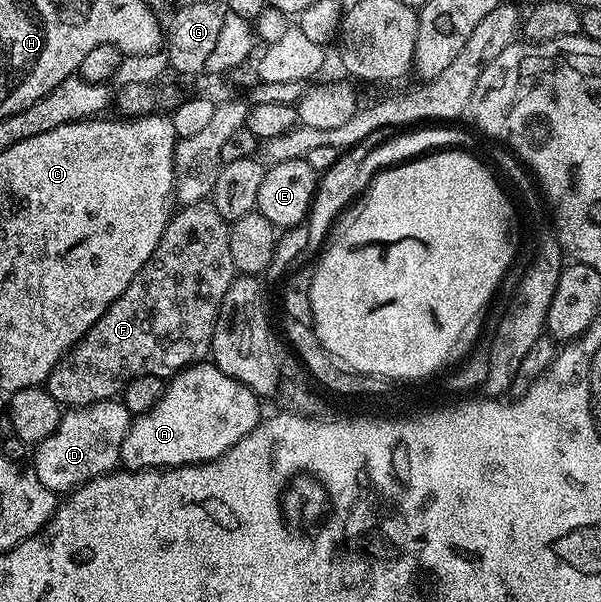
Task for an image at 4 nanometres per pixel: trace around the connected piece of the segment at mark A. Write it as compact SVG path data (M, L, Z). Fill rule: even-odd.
M214 363L188 365L166 382L163 397L149 412L132 420L119 460L131 471L212 461L257 428L259 405L260 398L249 387L222 373Z

